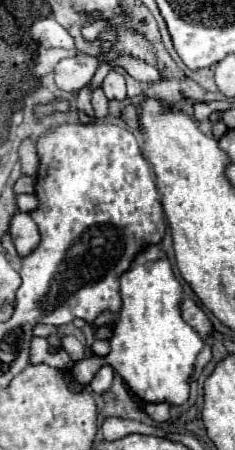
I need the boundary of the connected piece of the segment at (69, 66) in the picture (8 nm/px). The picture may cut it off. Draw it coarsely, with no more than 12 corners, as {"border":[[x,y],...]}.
{"border":[[82,54],[58,62],[56,86],[64,92],[80,90],[96,64],[82,62]]}

